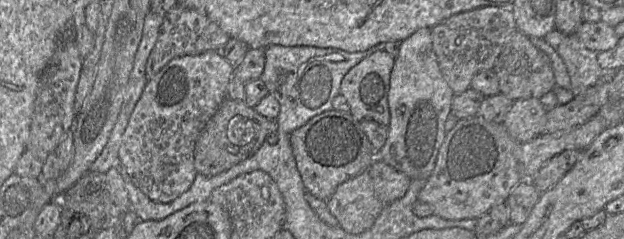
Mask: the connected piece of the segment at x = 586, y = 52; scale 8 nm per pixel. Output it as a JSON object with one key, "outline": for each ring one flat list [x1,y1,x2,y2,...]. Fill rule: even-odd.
{"outline":[[557,29,543,38,562,58,571,79,571,91,575,96,593,86,605,71,597,61,598,52,586,48,579,38,565,35]]}

